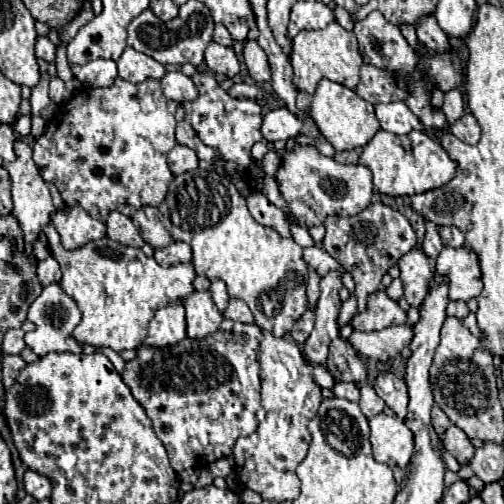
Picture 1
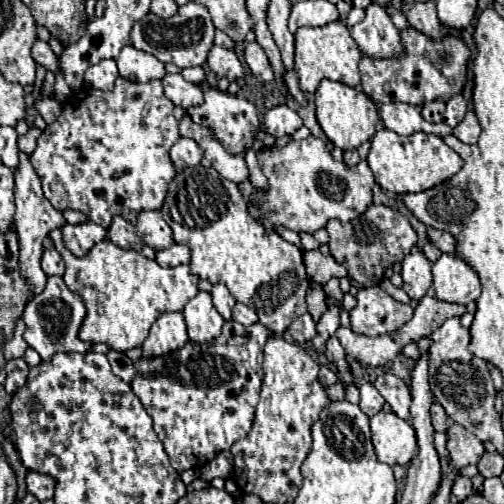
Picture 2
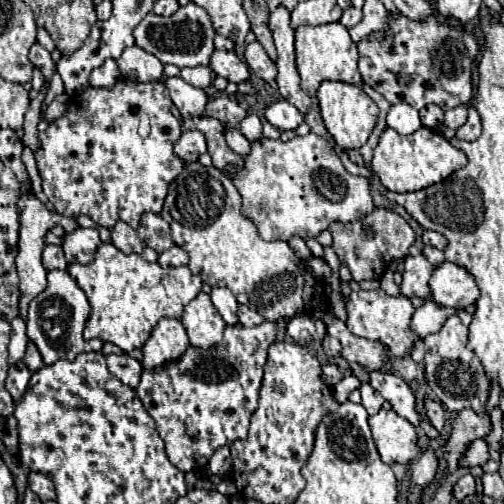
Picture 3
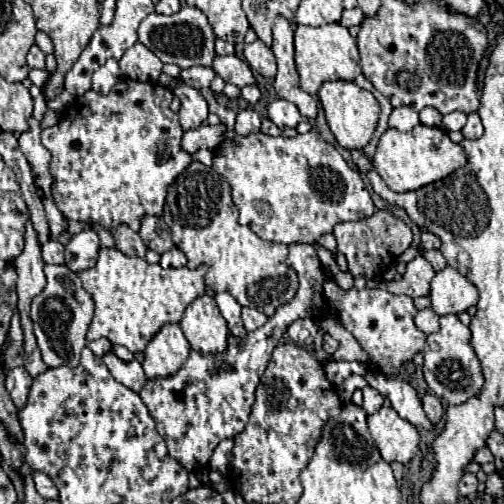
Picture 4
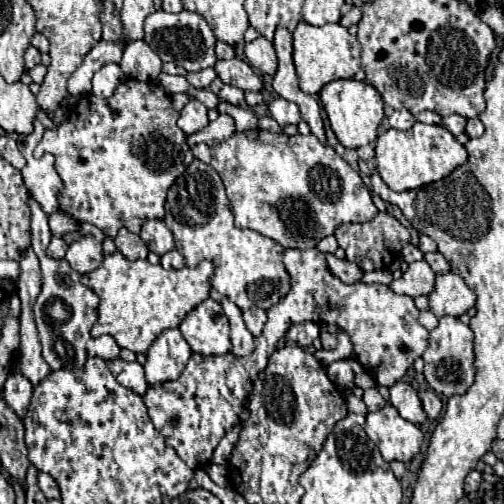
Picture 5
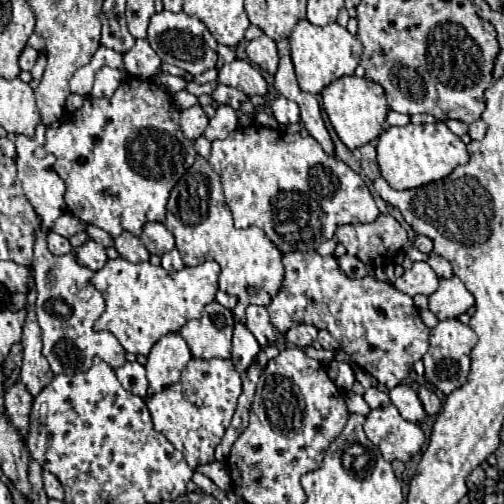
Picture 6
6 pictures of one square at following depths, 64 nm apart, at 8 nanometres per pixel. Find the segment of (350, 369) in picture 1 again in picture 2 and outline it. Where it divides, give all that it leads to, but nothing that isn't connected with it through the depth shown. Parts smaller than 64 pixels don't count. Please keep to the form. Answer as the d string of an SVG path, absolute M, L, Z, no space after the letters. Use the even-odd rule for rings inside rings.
M330 336L330 338L326 340L326 358L328 358L328 362L330 362L332 366L336 366L338 370L350 368L348 362L346 362L346 356L344 356L344 348L342 348L342 344L336 340L336 336Z

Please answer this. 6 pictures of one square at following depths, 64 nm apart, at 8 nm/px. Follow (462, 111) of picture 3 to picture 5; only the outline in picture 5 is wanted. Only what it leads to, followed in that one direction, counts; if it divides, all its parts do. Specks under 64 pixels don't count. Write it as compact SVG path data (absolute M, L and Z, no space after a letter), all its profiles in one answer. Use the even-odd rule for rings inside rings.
M452 114L452 116L442 118L442 126L444 126L446 130L450 130L454 136L458 136L458 134L462 134L464 128L466 128L466 118L462 118L462 116L458 116L458 114Z

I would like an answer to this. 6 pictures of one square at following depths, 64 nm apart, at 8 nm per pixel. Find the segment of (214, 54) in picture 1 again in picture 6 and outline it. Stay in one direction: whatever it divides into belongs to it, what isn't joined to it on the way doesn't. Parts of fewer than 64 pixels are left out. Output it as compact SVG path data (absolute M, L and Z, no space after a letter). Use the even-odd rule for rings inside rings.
M234 60L232 64L224 64L224 68L218 74L218 82L238 88L248 96L264 96L268 92L264 76L246 60Z

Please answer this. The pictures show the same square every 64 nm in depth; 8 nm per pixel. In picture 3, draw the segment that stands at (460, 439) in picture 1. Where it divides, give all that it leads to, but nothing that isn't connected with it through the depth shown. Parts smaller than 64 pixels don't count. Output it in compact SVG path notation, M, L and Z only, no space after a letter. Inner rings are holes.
M476 440L476 444L472 444L472 448L468 448L468 452L464 454L460 466L482 466L488 458L490 458L488 444L484 440Z

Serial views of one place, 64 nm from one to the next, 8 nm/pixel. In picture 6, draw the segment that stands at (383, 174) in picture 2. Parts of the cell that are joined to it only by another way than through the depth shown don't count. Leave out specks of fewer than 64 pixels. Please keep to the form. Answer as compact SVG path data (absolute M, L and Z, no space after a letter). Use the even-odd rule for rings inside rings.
M444 122L388 128L378 136L376 150L382 178L396 190L418 188L422 184L448 176L456 166L468 164L466 144Z

